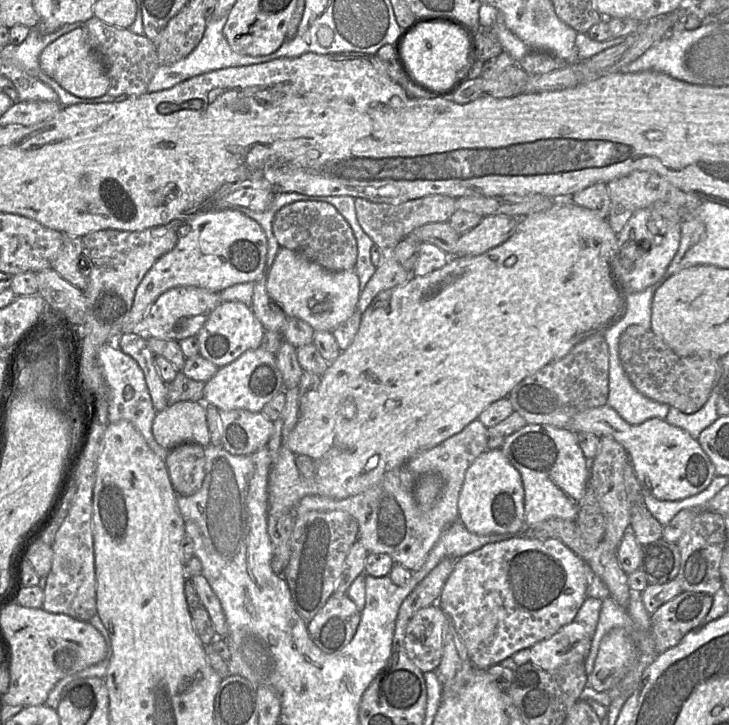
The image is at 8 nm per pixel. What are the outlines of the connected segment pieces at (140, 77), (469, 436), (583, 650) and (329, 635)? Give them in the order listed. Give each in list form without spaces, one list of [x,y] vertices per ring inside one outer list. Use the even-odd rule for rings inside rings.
[[[92,16],[84,24],[88,41],[99,55],[110,79],[108,95],[138,96],[147,93],[148,84],[160,66],[156,48],[144,34],[138,35],[128,28],[119,28],[106,24]]]
[[[475,419],[460,432],[417,453],[387,472],[384,478],[370,489],[342,500],[308,495],[296,505],[294,514],[304,514],[311,510],[345,511],[357,521],[358,540],[368,553],[388,554],[395,564],[402,565],[411,572],[418,571],[445,527],[458,519],[458,498],[465,473],[474,460],[487,449],[487,428]],[[427,473],[440,475],[444,486],[436,503],[430,509],[423,510],[417,504],[413,491],[418,478]]]
[[[578,622],[561,627],[551,637],[530,648],[530,661],[544,669],[553,670],[561,665],[585,661],[591,647],[592,636]]]
[[[334,593],[307,624],[314,643],[325,653],[340,652],[354,637],[361,611],[347,594]]]

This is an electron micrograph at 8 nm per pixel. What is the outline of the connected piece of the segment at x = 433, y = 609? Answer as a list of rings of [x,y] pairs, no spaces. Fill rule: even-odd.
[[[438,603],[418,610],[409,620],[404,638],[406,653],[423,673],[437,671],[443,654],[448,616]]]

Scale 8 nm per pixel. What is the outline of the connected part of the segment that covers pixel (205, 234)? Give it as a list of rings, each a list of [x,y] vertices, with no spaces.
[[[231,208],[206,211],[186,220],[185,235],[180,236],[175,247],[154,263],[139,283],[132,307],[122,322],[122,333],[140,333],[141,322],[150,306],[162,293],[171,288],[191,286],[220,292],[235,284],[255,283],[266,275],[268,242],[263,229],[256,221]]]

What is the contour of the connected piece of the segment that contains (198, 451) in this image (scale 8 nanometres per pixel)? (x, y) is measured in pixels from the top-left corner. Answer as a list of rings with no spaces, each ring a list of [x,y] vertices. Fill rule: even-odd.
[[[186,442],[169,450],[165,464],[177,495],[191,496],[199,491],[205,478],[204,447]]]

